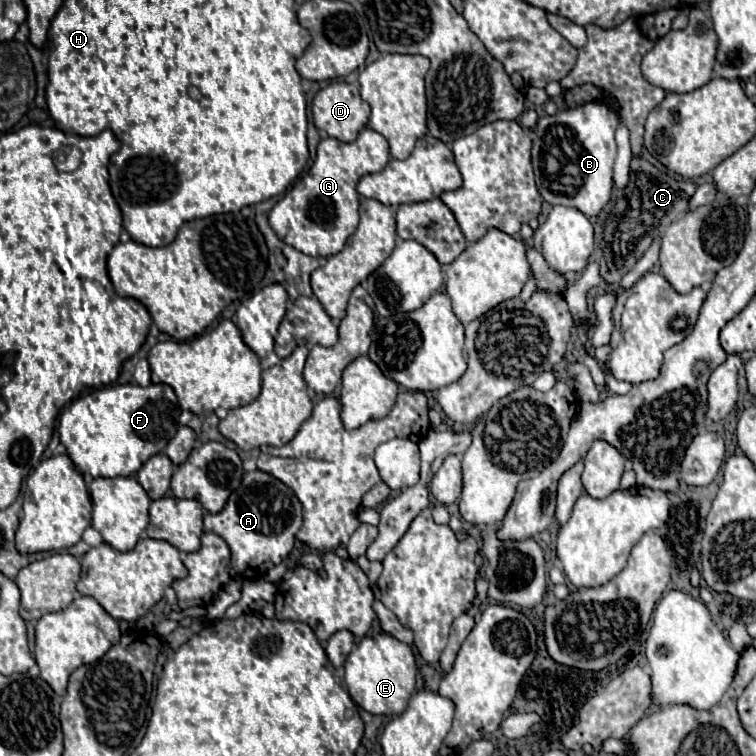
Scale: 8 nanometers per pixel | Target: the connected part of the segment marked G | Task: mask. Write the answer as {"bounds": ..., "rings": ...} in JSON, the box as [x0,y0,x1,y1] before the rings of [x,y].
{"bounds":[272,128,390,258],"rings":[[[364,128],[350,144],[336,138],[320,140],[318,156],[312,168],[272,208],[272,230],[282,242],[312,258],[328,258],[332,254],[338,254],[358,226],[358,180],[366,174],[380,172],[388,160],[390,152],[386,138],[370,128]]]}

